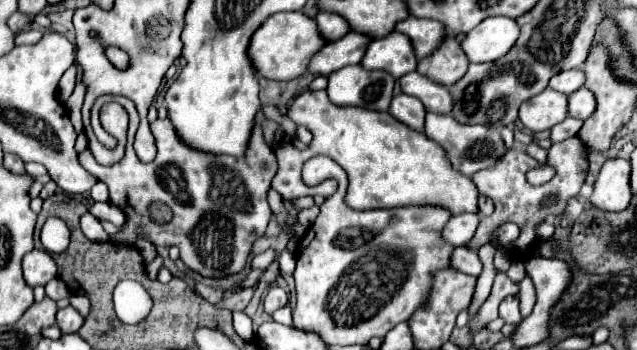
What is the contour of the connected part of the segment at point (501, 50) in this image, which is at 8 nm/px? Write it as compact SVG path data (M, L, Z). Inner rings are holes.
M485 18L461 40L461 50L469 62L495 62L505 56L519 36L513 18Z

